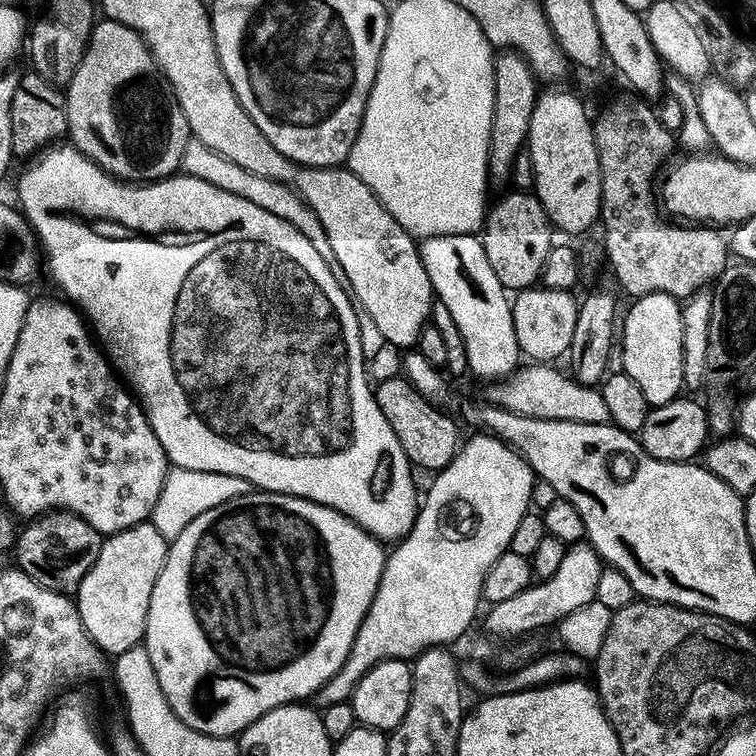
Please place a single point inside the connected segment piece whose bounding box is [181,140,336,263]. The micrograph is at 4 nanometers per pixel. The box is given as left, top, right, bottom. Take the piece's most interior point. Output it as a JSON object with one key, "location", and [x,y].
{"location":[280,199]}

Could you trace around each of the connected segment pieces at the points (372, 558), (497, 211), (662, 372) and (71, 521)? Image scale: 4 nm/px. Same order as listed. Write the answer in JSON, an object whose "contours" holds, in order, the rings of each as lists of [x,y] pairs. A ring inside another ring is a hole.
{"contours":[[[[253,490],[230,502],[222,502],[189,522],[169,543],[168,557],[150,594],[148,617],[142,645],[148,651],[148,661],[157,676],[158,686],[173,712],[183,724],[201,736],[235,737],[249,728],[262,714],[284,704],[307,701],[311,692],[319,693],[336,675],[351,652],[360,623],[368,612],[383,573],[386,548],[348,516],[325,504],[304,500],[301,496],[287,496],[281,492]]],[[[511,190],[493,207],[489,207],[485,215],[481,240],[484,243],[484,253],[487,261],[493,267],[499,281],[510,292],[533,287],[541,277],[547,256],[553,248],[554,233],[551,220],[535,193],[526,190]],[[504,260],[518,260],[512,266],[513,274],[507,274]]],[[[654,292],[637,296],[631,301],[628,317],[623,317],[624,364],[622,370],[646,394],[649,405],[665,404],[681,395],[680,387],[686,384],[685,335],[682,304],[669,293]]],[[[65,510],[45,512],[35,518],[29,519],[28,524],[19,529],[14,545],[16,552],[15,563],[34,582],[44,588],[65,594],[75,593],[82,578],[90,570],[90,566],[98,558],[102,543],[101,533],[90,526],[81,516]]]]}

